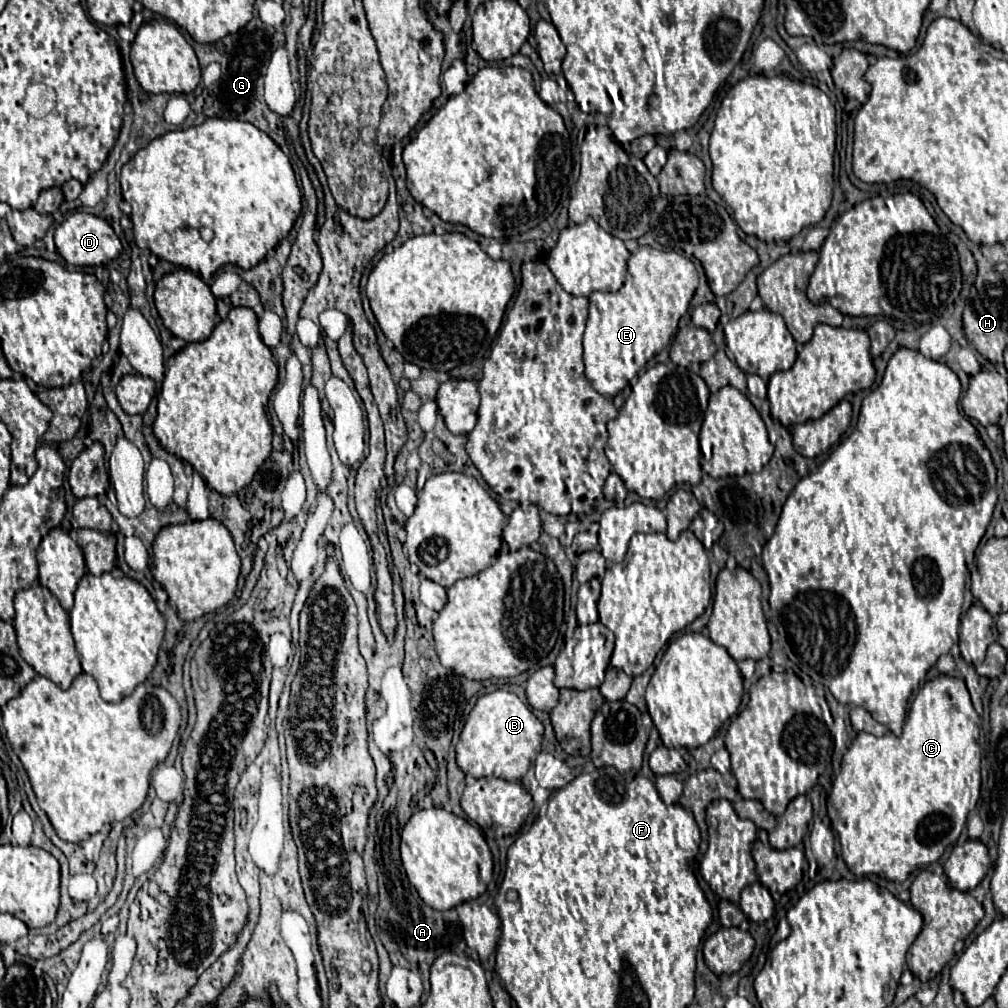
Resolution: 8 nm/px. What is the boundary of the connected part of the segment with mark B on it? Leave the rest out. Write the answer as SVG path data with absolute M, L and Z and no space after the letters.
M495 690L483 694L471 710L457 742L457 764L473 778L497 776L515 782L527 774L533 760L541 752L541 740L543 724L529 710L529 706L523 704L521 698L513 692Z

